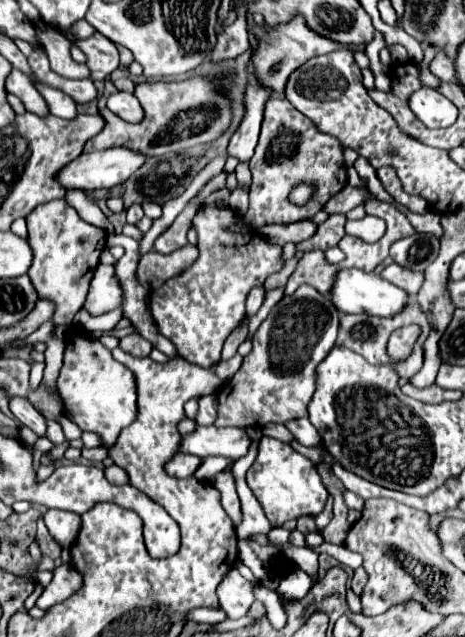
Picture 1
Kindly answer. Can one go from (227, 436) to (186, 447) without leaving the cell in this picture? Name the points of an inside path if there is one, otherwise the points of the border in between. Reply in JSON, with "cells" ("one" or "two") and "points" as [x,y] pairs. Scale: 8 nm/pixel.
{"cells":"one","points":[[206,444]]}

